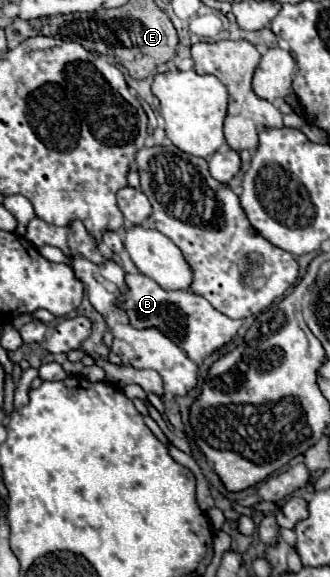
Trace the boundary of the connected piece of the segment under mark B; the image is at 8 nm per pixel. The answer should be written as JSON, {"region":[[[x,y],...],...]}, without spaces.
{"region":[[[126,273],[124,283],[126,291],[120,295],[116,305],[126,311],[130,325],[134,329],[154,327],[162,331],[196,363],[200,363],[204,357],[232,341],[242,325],[242,321],[230,319],[224,313],[216,311],[204,297],[194,295],[190,291],[168,291],[142,273]]]}

